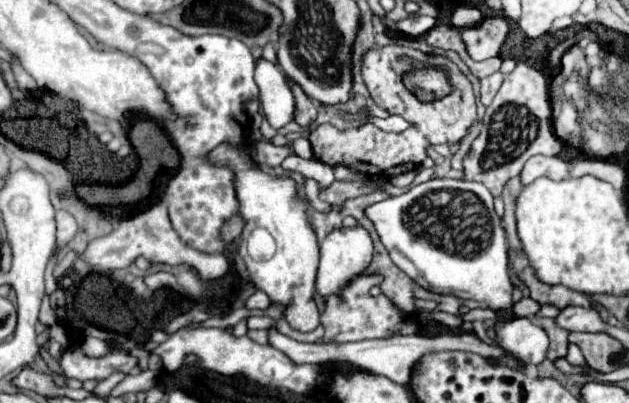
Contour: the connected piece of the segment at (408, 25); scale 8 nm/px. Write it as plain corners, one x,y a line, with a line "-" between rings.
406,17
404,21
398,23
398,31
416,39
416,37
422,37
424,33
428,33
434,25
436,25
436,19
432,19
432,17

